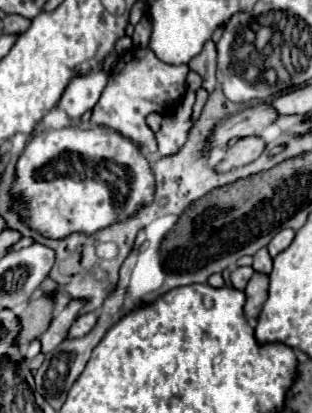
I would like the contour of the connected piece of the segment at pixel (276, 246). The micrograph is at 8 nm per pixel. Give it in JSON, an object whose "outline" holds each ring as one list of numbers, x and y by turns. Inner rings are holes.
{"outline":[[283,229,281,233,277,233,277,235,271,239,271,243,269,243,269,255,271,255,271,257,277,257,281,251,285,251,285,249,291,245,293,237,295,237,295,231,293,231,293,229]]}

